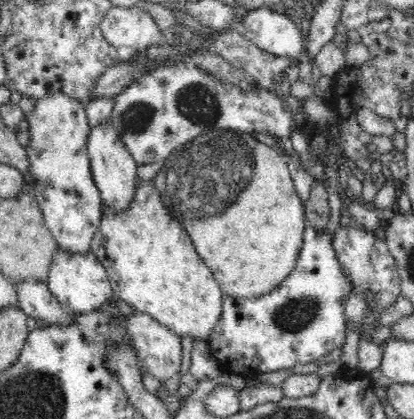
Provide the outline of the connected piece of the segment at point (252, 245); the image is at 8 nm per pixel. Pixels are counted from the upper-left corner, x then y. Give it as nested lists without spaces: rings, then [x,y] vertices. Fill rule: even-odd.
[[[215,130],[197,136],[177,148],[174,154],[163,162],[161,169],[152,179],[168,213],[183,224],[185,230],[191,234],[198,255],[211,269],[225,295],[255,298],[269,294],[295,268],[295,262],[300,255],[299,250],[302,249],[307,222],[303,201],[294,187],[288,169],[289,160],[287,154],[277,153],[267,140],[260,142],[255,137],[240,131]]]

